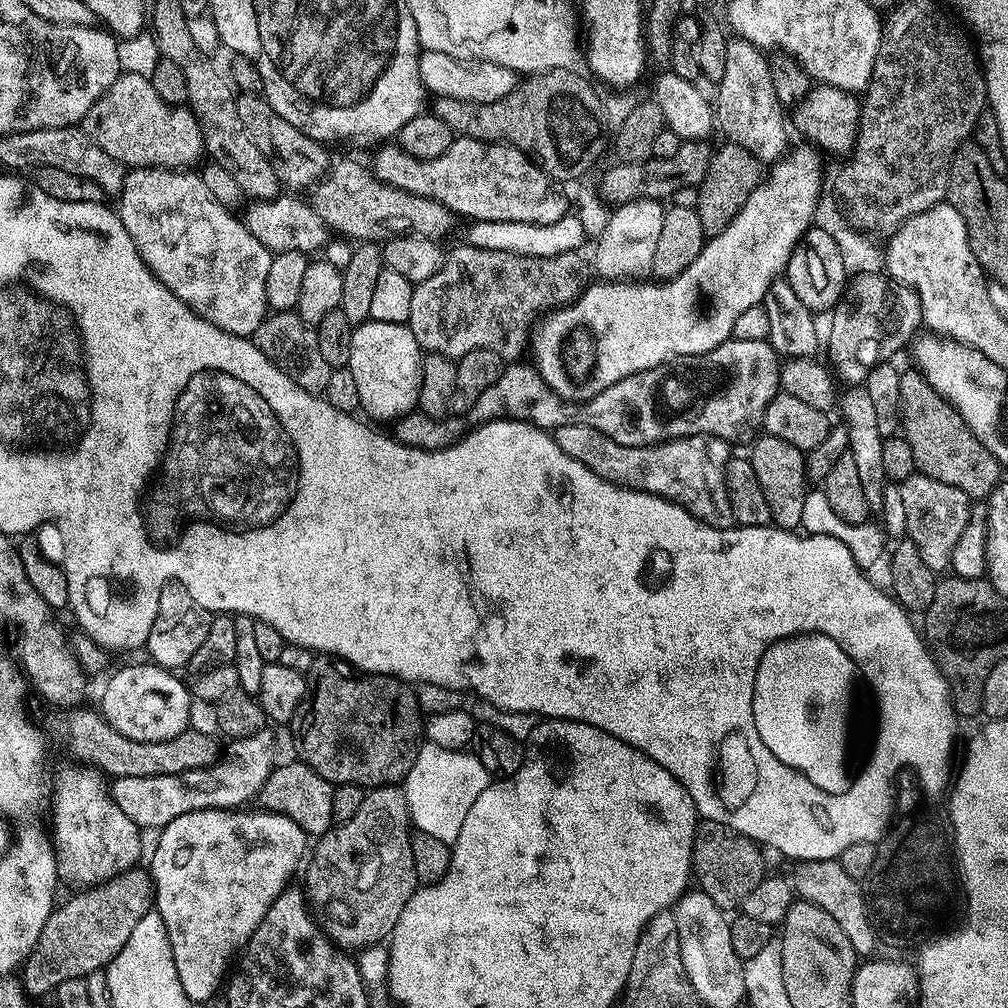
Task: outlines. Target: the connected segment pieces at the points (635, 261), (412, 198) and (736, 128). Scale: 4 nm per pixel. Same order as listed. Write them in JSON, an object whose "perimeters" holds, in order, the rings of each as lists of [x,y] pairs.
{"perimeters":[[[[635,200],[634,202],[621,204],[611,209],[612,217],[608,225],[600,232],[596,240],[596,264],[594,260],[594,272],[597,277],[608,282],[624,282],[629,278],[648,278],[652,276],[652,263],[654,262],[654,250],[658,247],[658,237],[662,235],[662,218],[666,211],[665,205],[659,200]]],[[[356,160],[333,163],[315,192],[314,207],[324,223],[333,233],[356,242],[383,242],[389,239],[390,233],[425,236],[439,241],[440,236],[451,230],[454,221],[454,213],[446,206],[379,180],[371,167],[364,165],[363,168]]],[[[742,37],[728,40],[725,73],[718,81],[718,96],[714,98],[715,123],[729,143],[750,150],[762,164],[772,164],[785,155],[788,124],[772,83],[767,55],[761,52],[757,45]]]]}

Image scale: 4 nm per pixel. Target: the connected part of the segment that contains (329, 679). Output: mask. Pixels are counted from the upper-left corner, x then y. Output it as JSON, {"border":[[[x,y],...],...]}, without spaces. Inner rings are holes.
{"border":[[[320,654],[315,657],[306,673],[308,681],[308,695],[304,697],[300,711],[296,713],[294,729],[296,728],[296,752],[299,763],[310,766],[322,778],[326,778],[334,786],[338,784],[353,784],[365,790],[386,788],[399,785],[410,774],[410,766],[414,766],[414,758],[418,758],[418,750],[422,743],[422,713],[416,701],[416,690],[411,683],[399,680],[397,676],[377,676],[375,674],[361,674],[351,664],[340,659],[339,656]]]}

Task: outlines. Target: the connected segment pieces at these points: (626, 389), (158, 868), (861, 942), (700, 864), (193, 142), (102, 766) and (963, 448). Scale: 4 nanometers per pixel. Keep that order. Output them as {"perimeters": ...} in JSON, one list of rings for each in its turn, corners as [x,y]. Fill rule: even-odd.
{"perimeters":[[[[730,339],[728,348],[715,348],[701,356],[678,356],[666,360],[653,368],[630,374],[614,382],[614,386],[606,386],[606,390],[583,402],[564,400],[531,363],[512,362],[494,386],[486,386],[486,390],[478,394],[468,412],[437,418],[419,410],[410,411],[395,421],[394,438],[399,444],[433,452],[454,446],[471,429],[492,420],[521,420],[545,430],[567,424],[585,424],[606,434],[606,438],[614,438],[614,442],[622,446],[650,446],[683,436],[716,436],[732,446],[748,446],[761,431],[764,408],[781,391],[781,357],[775,356],[774,364],[770,364],[766,362],[770,356],[756,348],[758,342]],[[722,358],[736,364],[736,384],[732,384],[732,388],[725,389],[720,384],[718,368]]],[[[211,808],[182,814],[182,818],[174,818],[174,822],[159,829],[157,836],[160,837],[152,852],[150,873],[155,888],[154,910],[166,926],[178,980],[191,1000],[207,1002],[219,988],[221,991],[234,957],[248,943],[254,930],[258,930],[262,918],[266,918],[266,910],[270,910],[278,894],[289,887],[291,880],[288,879],[295,874],[296,867],[298,872],[310,844],[298,822],[289,816],[263,810],[244,811],[248,810]]],[[[839,859],[801,860],[793,868],[796,869],[793,870],[792,876],[790,875],[790,883],[795,895],[826,910],[826,914],[830,914],[830,918],[834,918],[834,922],[842,926],[842,934],[850,938],[850,946],[854,946],[857,957],[871,957],[875,953],[872,951],[875,950],[876,944],[878,945],[878,937],[876,929],[872,927],[872,921],[868,918],[868,901],[864,899],[861,881],[850,878],[850,874],[842,870]]],[[[701,819],[696,825],[696,837],[692,843],[695,883],[723,910],[739,909],[754,886],[761,884],[765,878],[763,854],[761,845],[750,837],[743,836],[722,822]]],[[[125,72],[90,106],[82,130],[110,158],[133,168],[188,170],[205,155],[204,129],[187,106],[168,104],[158,96],[146,77]]],[[[76,710],[71,713],[72,721],[68,724],[68,732],[72,735],[72,750],[79,761],[100,769],[105,777],[146,778],[162,774],[178,774],[208,768],[218,760],[218,755],[216,755],[217,737],[199,732],[195,726],[189,726],[182,734],[178,734],[174,738],[166,738],[162,742],[138,742],[134,738],[126,738],[126,734],[114,730],[114,726],[110,726],[110,722],[105,720],[99,711],[84,711]]],[[[906,367],[900,373],[898,382],[900,395],[900,428],[906,442],[910,442],[910,450],[914,450],[914,462],[919,475],[929,476],[938,482],[946,482],[946,486],[958,486],[973,501],[983,501],[1002,480],[1000,464],[974,438],[970,426],[930,382],[915,367]]]]}

